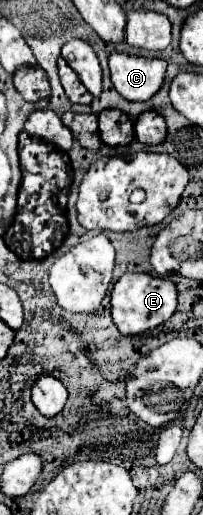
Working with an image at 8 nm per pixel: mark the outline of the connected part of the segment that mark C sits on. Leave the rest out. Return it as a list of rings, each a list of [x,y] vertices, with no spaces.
[[[110,54],[110,74],[116,92],[130,102],[148,102],[162,86],[166,60],[130,54]]]

